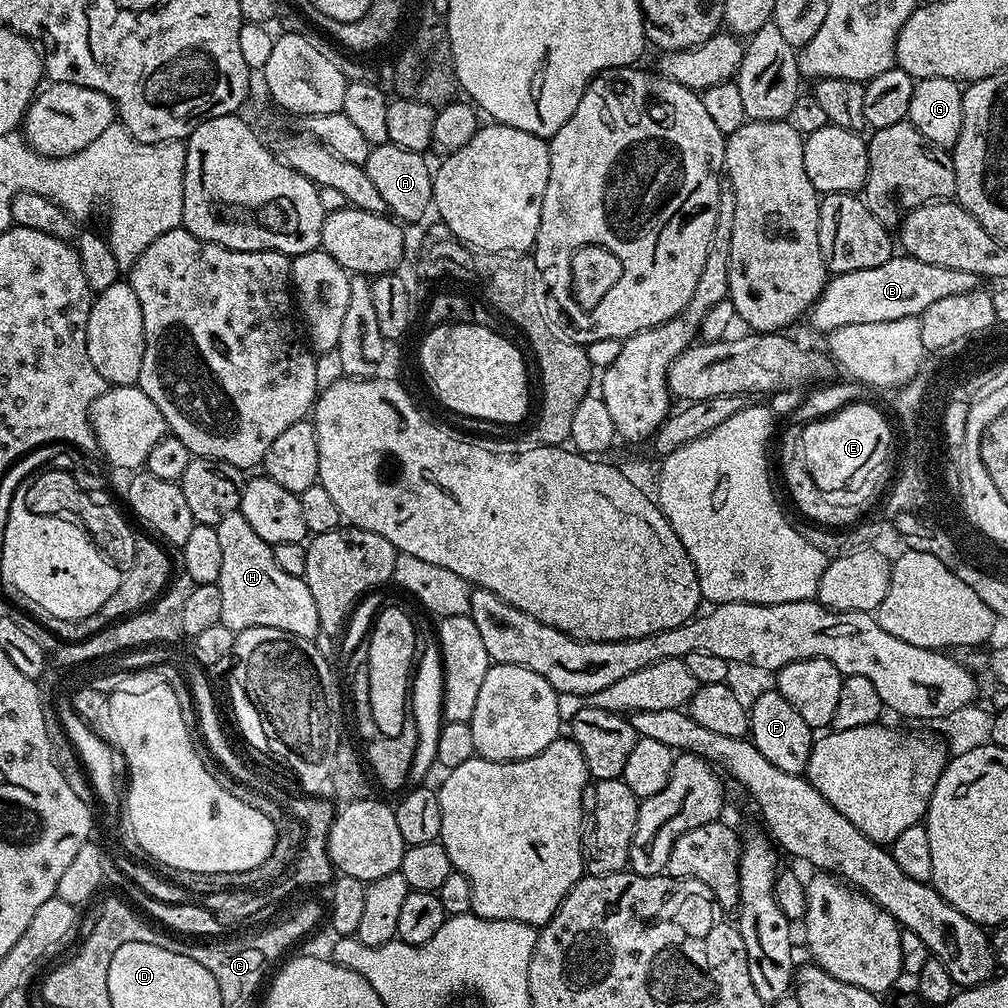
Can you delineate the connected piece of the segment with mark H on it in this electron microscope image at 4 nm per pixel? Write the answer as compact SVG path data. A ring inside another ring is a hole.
M240 511L226 514L226 518L222 518L222 522L218 522L214 527L218 534L220 549L222 549L222 574L218 581L220 624L228 627L234 633L247 628L266 626L274 630L282 630L286 634L294 634L315 641L321 635L318 609L314 607L314 597L310 594L310 586L306 586L304 579L299 576L291 576L281 570L278 562L274 562L272 545L267 544L262 538L258 538L258 534L254 534L250 522L246 522L246 518Z

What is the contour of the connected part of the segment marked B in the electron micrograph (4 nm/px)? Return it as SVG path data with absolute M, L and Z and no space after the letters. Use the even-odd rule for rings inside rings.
M894 254L882 262L882 266L873 266L871 270L835 273L824 285L806 320L821 334L827 334L842 326L862 322L894 322L898 318L911 316L919 318L941 298L954 298L954 294L977 291L981 284L978 273L922 262L907 254Z

